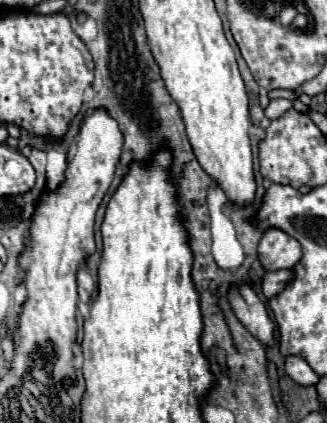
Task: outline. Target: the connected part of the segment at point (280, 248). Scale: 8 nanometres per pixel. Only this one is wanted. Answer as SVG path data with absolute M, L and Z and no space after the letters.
M266 229L258 245L258 259L266 271L292 269L302 259L300 243L282 229Z

